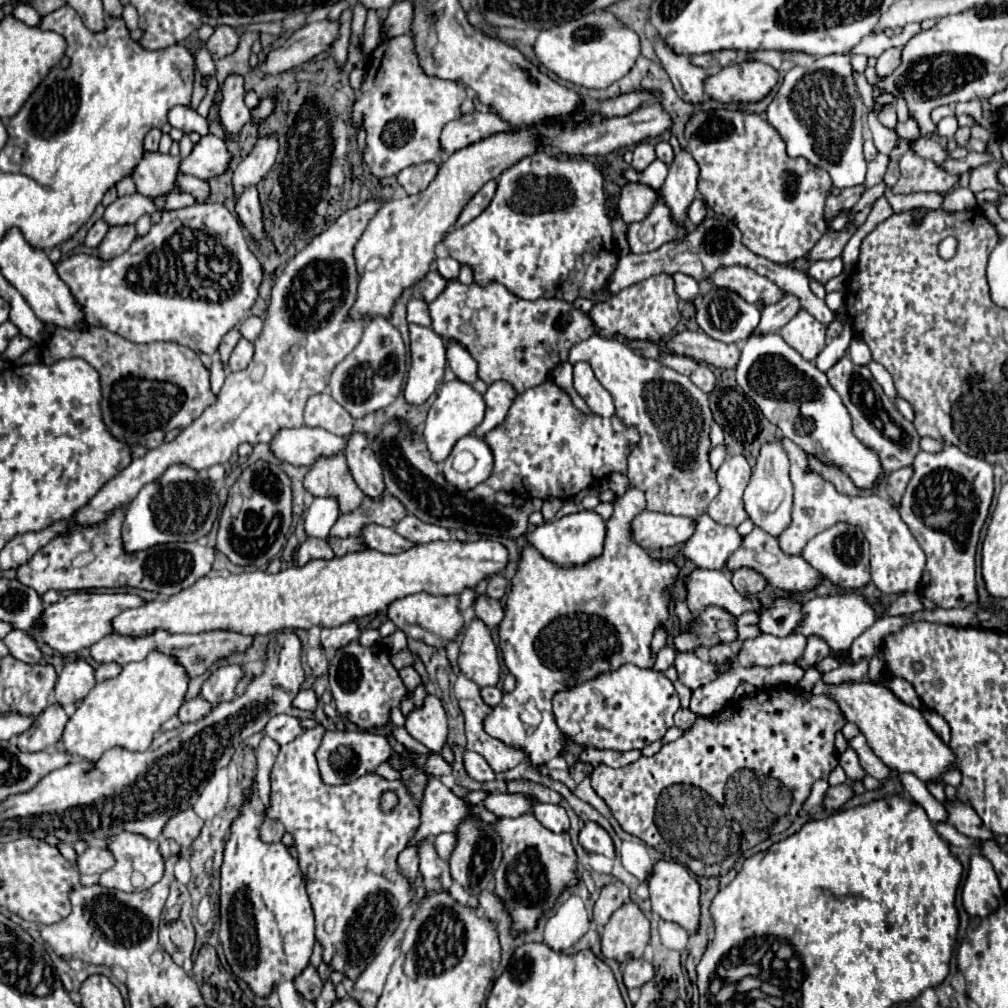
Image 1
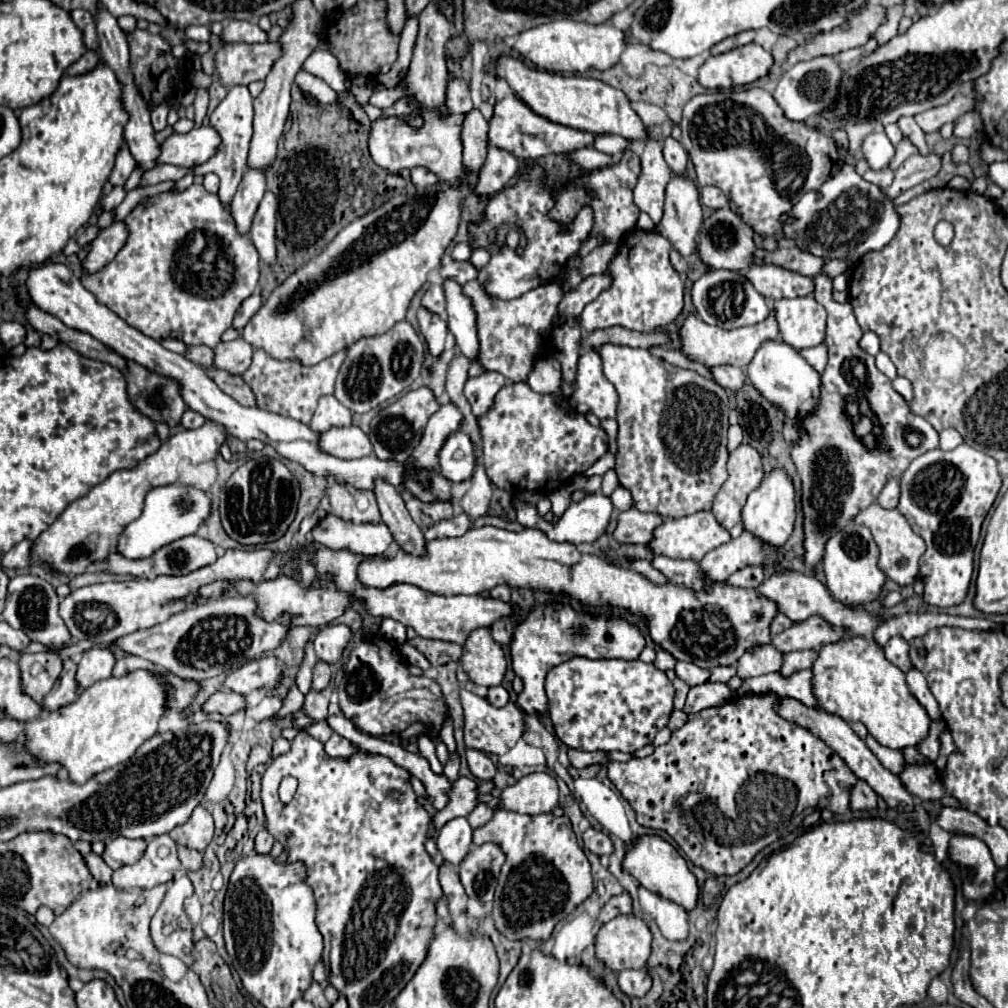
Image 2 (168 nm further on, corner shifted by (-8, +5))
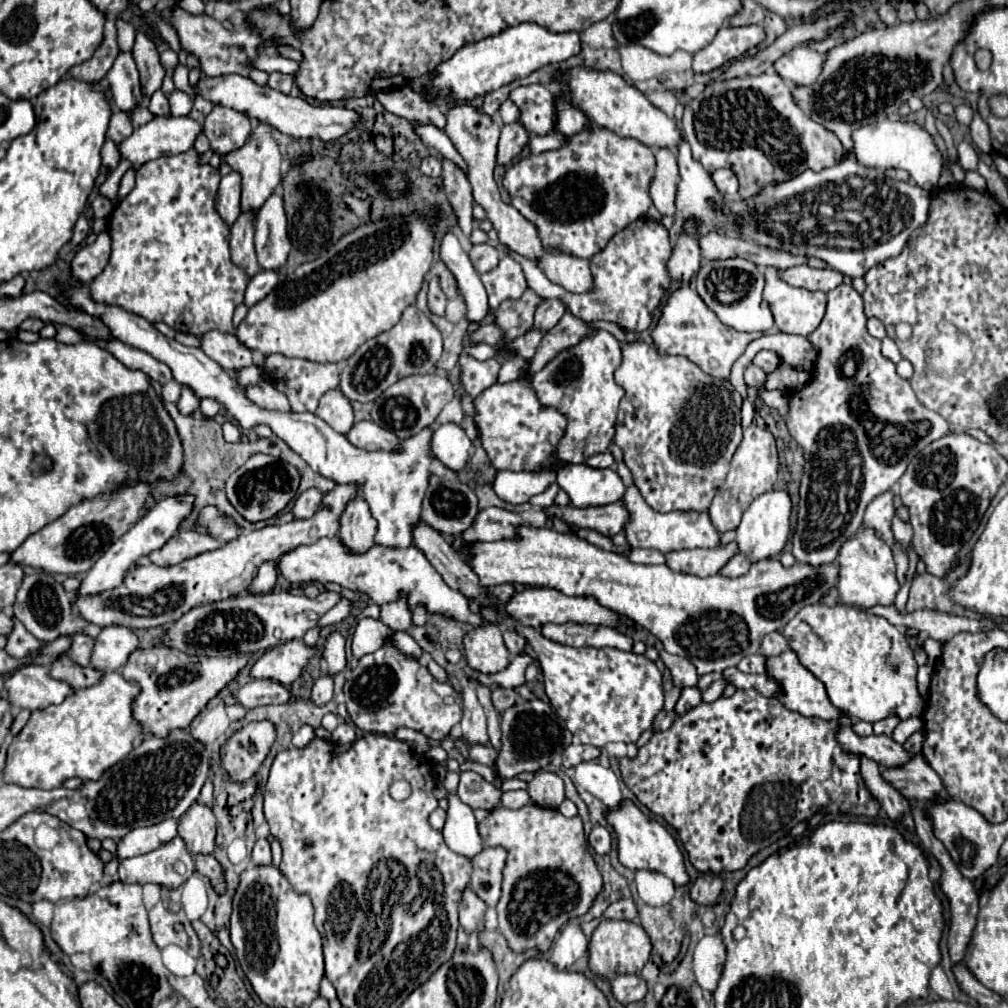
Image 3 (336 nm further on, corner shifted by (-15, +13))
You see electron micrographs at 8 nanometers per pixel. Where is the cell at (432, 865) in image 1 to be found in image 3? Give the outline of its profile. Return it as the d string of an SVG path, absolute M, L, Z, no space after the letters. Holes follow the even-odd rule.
M470 885L464 889L458 907L460 907L460 925L466 929L466 933L470 933L476 925L482 925L486 903L472 891Z

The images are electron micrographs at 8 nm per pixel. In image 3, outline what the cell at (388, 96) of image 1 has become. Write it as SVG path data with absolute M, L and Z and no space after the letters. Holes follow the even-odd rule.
M442 157L442 167L444 167L444 189L448 195L448 201L452 203L456 215L458 215L458 225L464 231L466 237L470 237L470 231L474 229L474 219L472 219L472 185L468 181L468 175L452 161Z

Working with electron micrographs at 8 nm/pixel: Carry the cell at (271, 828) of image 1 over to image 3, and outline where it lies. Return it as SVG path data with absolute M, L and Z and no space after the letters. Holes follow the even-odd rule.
M258 839L252 851L252 863L254 865L268 865L272 863L272 853L270 853L270 843L268 839Z

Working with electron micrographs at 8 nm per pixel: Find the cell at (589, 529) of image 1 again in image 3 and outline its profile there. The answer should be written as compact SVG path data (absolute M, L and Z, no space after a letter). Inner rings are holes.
M566 465L558 469L558 483L570 495L572 507L598 507L622 499L626 487L612 469L592 469L588 465Z

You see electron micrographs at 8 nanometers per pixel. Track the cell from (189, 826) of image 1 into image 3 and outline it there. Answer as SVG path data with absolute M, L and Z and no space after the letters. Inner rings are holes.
M194 803L178 821L178 835L184 839L192 855L212 853L216 837L216 817L212 809L208 805Z

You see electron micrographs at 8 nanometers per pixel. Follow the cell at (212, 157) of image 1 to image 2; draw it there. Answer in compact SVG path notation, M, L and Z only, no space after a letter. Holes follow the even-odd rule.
M209 125L195 127L189 133L171 133L159 147L159 163L171 163L179 167L195 167L205 163L221 143L217 131Z

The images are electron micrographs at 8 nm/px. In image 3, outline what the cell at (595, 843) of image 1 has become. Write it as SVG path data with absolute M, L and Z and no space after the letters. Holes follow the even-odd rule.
M594 825L590 837L588 837L592 849L600 855L606 855L610 851L610 845L612 845L612 837L610 837L610 831L602 825Z

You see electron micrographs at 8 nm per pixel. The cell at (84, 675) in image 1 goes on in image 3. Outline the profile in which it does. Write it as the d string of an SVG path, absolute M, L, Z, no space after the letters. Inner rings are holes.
M106 627L94 641L90 665L96 671L118 671L138 647L138 637L126 627Z

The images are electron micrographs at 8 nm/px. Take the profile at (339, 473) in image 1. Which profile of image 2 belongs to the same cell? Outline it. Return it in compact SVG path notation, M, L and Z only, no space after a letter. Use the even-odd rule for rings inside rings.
M333 483L327 489L327 497L331 501L331 513L339 519L351 521L351 523L379 523L379 507L375 501L375 495L371 491L357 491L351 487L347 491L347 485Z

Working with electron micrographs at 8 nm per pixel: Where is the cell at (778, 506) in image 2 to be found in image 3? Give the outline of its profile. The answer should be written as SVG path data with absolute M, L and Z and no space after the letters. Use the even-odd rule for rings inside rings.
M772 489L772 491L762 493L760 497L756 497L752 501L752 505L744 511L742 523L736 529L736 533L738 533L736 543L740 547L740 553L748 555L748 559L752 559L754 563L778 555L788 541L790 511L792 511L792 501L790 501L790 493L786 489Z

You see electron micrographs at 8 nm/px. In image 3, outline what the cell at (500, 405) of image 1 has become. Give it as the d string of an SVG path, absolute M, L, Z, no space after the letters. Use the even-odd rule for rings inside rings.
M460 355L460 367L462 367L462 385L468 395L478 397L482 391L492 387L498 381L500 361L496 357L488 361L476 361L470 355Z

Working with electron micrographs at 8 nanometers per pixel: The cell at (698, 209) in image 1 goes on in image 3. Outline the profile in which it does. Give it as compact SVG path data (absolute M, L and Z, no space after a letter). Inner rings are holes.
M730 169L714 171L714 173L712 173L712 181L714 181L716 189L718 189L722 195L736 197L736 191L738 191L738 179L736 179L736 175L734 175Z

